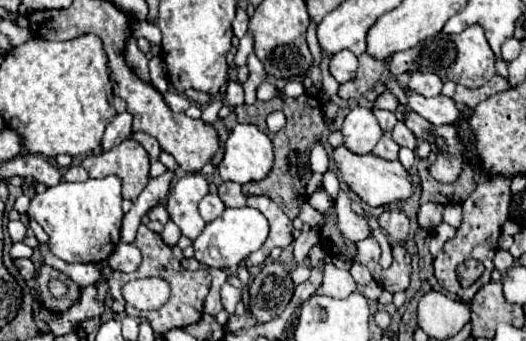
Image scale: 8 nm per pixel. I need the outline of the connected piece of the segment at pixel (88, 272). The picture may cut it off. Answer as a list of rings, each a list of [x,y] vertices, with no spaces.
[[[39,245],[39,251],[45,257],[45,263],[59,269],[61,273],[65,273],[73,283],[77,283],[81,289],[87,285],[95,285],[101,279],[101,271],[97,269],[97,265],[93,263],[65,263],[61,259],[57,259],[47,247]]]

